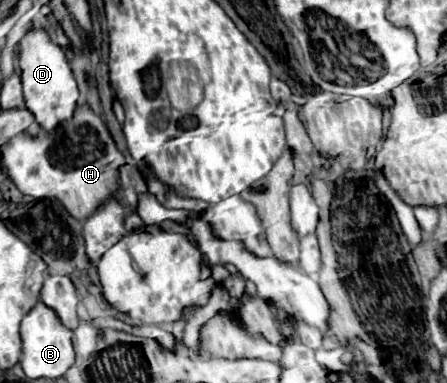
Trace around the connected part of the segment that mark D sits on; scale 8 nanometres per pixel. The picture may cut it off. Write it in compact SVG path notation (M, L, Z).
M30 28L22 36L22 40L18 42L18 68L22 78L24 104L46 132L54 132L60 126L60 122L72 118L79 97L77 82L72 76L62 46L50 40L46 28Z

